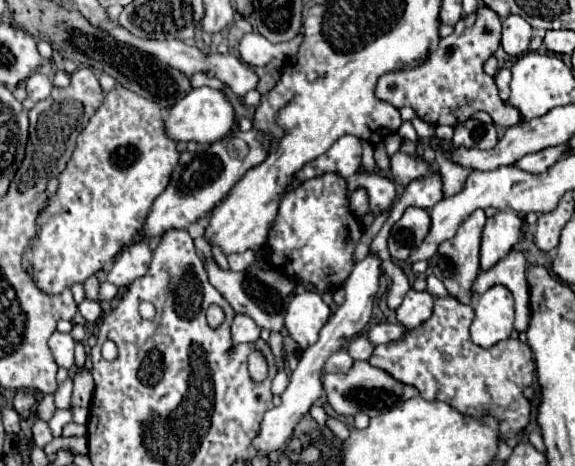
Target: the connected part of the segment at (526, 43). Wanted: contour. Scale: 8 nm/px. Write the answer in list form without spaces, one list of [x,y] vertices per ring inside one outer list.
[[[508,16],[502,20],[502,48],[510,56],[522,56],[530,48],[532,26],[520,16]]]

